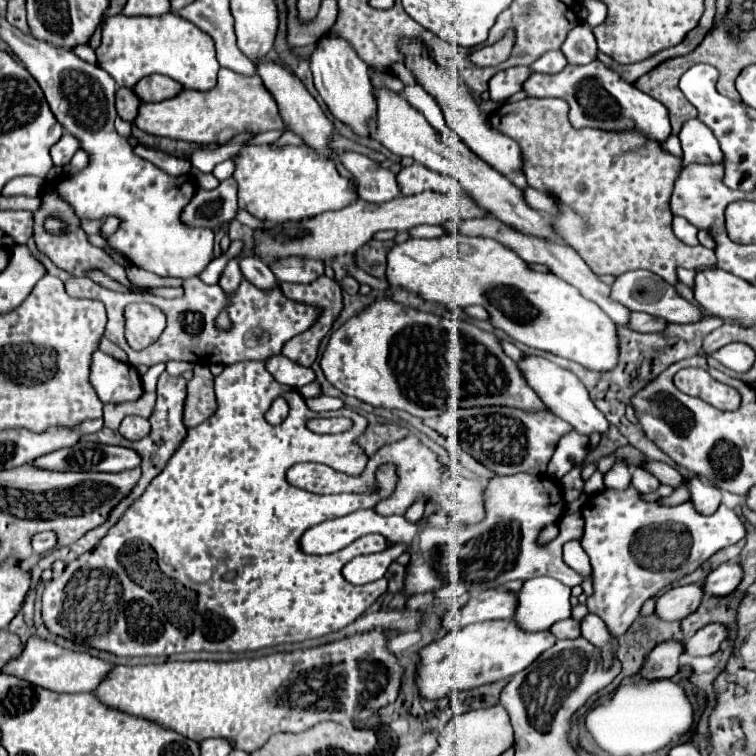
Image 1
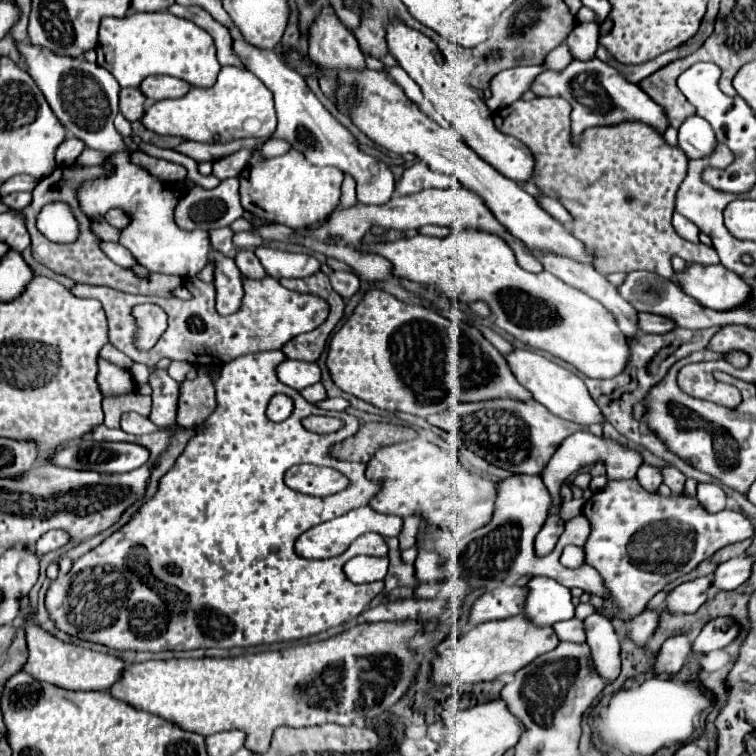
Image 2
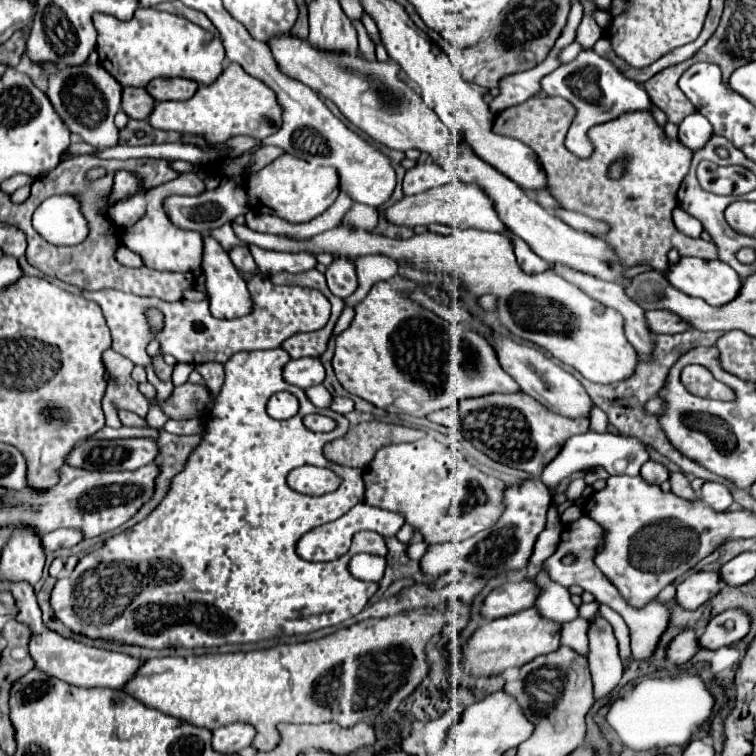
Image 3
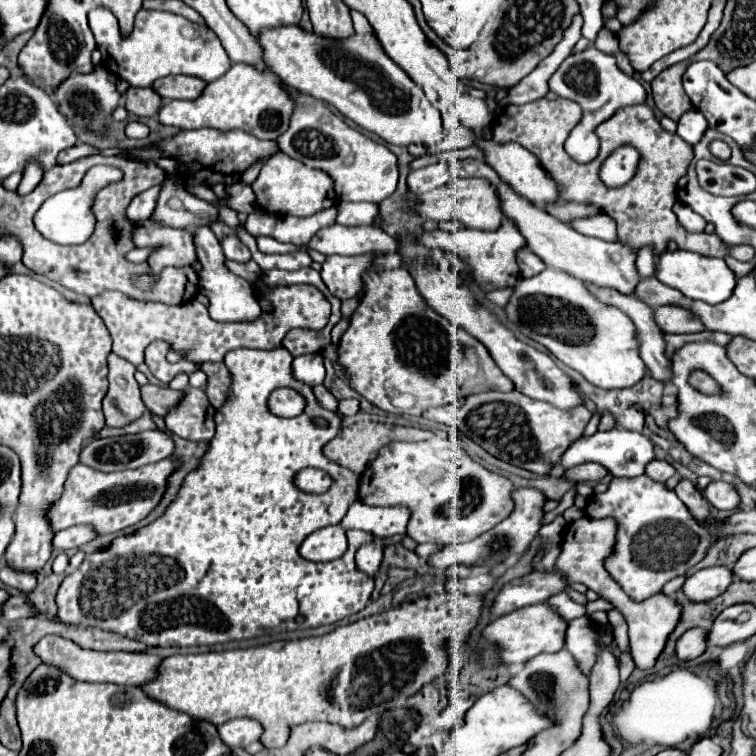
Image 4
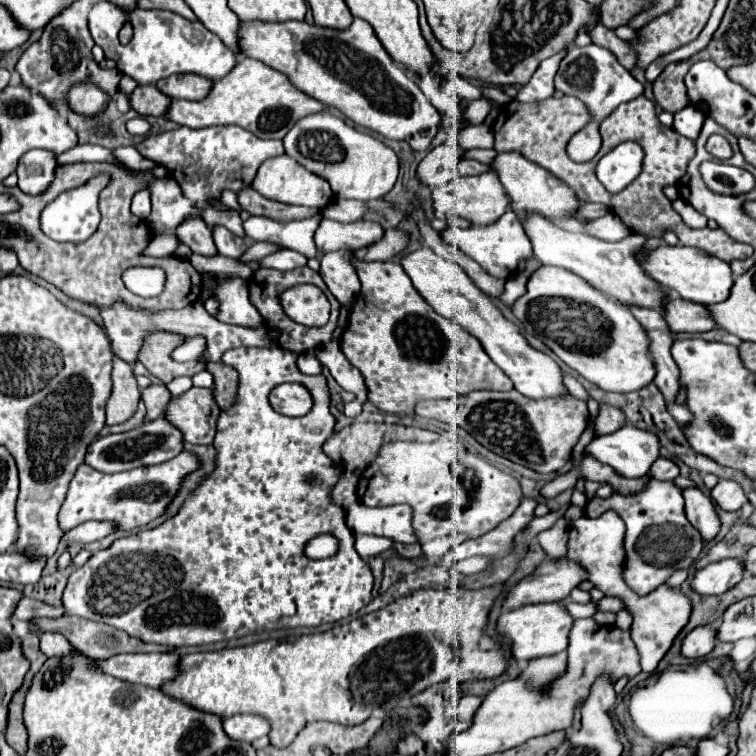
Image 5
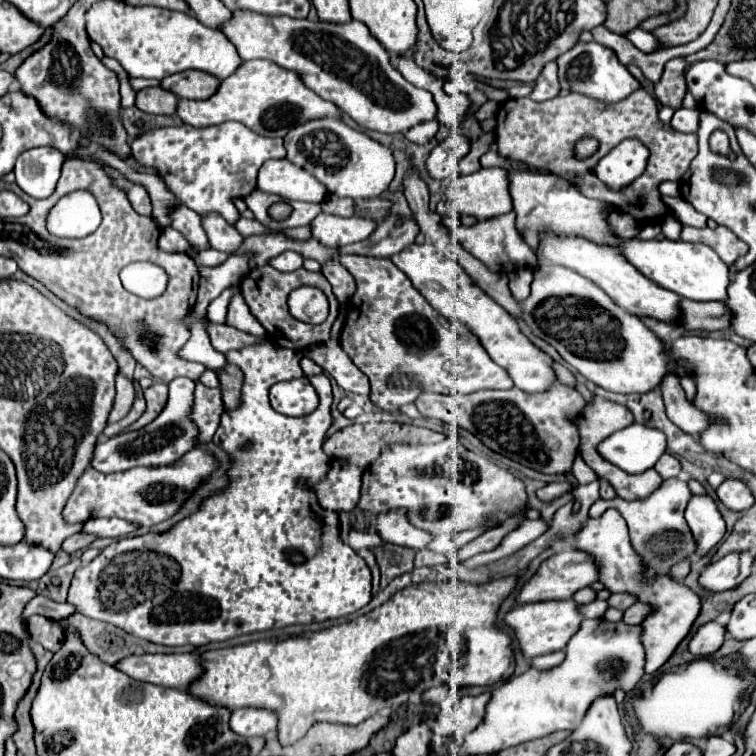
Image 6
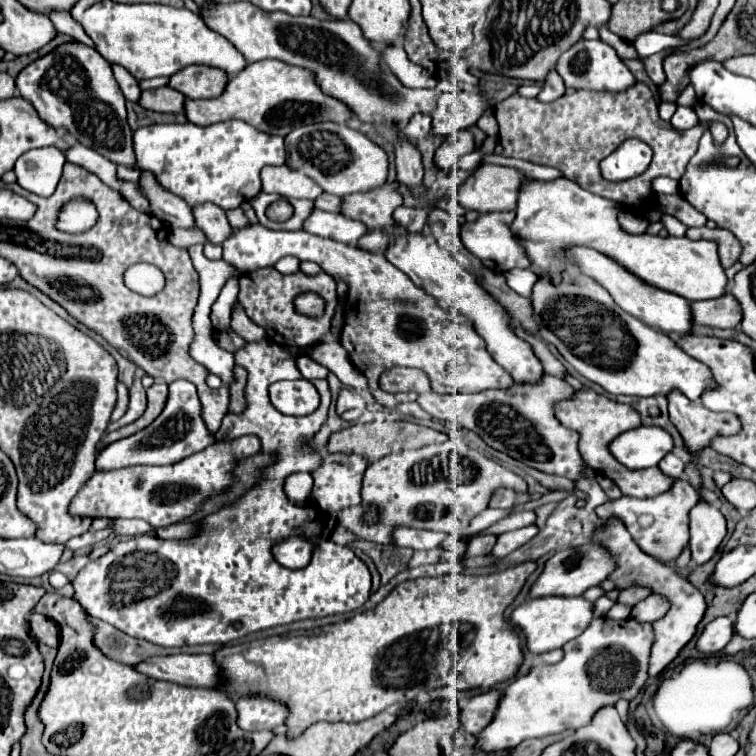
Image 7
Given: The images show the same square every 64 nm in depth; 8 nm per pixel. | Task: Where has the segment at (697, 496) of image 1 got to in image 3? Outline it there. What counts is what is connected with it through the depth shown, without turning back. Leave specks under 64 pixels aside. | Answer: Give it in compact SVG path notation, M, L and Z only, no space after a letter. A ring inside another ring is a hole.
M706 482L706 484L702 486L702 500L704 500L710 508L714 508L716 512L726 512L726 510L730 510L730 506L732 506L732 502L734 502L728 486L718 484L718 482Z

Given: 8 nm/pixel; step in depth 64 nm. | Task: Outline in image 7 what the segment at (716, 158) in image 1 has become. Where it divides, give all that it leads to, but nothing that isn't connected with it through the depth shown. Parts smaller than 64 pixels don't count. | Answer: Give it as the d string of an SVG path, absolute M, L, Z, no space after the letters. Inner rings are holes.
M678 106L678 110L674 112L674 116L670 118L672 126L676 130L688 130L692 126L698 124L698 116L694 112L694 108L688 108L688 106Z

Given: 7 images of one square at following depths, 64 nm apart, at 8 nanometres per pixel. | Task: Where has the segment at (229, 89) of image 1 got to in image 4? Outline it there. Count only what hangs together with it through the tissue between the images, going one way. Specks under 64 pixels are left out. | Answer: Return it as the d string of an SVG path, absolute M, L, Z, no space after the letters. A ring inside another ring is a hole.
M232 64L232 68L216 82L210 82L200 98L196 100L170 100L160 112L158 120L168 126L176 126L182 130L198 130L198 128L218 128L232 130L240 128L248 134L254 134L260 140L276 140L290 122L294 112L294 100L282 88L280 76L274 72L260 72L250 64Z

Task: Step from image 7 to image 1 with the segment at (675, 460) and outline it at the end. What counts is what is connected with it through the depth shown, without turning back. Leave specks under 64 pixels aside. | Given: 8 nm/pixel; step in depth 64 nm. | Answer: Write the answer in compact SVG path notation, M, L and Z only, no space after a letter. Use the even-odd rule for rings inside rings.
M634 468L634 476L632 476L632 486L642 492L642 494L648 494L648 492L654 492L660 482L656 480L656 476L652 476L648 470L644 468Z

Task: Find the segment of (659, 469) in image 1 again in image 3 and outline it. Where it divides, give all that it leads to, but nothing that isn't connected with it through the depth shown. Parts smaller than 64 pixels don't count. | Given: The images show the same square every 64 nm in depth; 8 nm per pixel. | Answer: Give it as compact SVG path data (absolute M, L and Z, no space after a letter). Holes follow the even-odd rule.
M672 472L670 474L670 482L672 482L672 492L680 498L686 498L686 500L696 500L696 494L690 486L690 480L684 476L684 474L678 474L678 472Z

